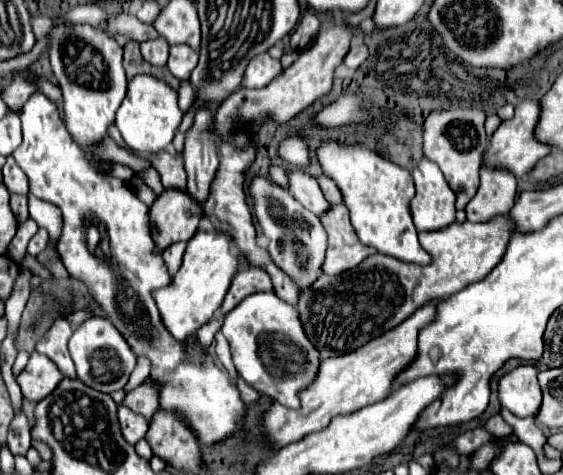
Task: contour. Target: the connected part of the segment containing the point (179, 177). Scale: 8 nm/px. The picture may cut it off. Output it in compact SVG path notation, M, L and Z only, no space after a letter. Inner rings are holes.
M162 151L158 155L144 155L144 159L150 161L150 165L160 173L164 189L170 187L186 187L186 171L182 167L182 159L176 153Z

